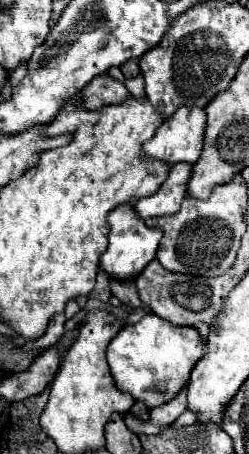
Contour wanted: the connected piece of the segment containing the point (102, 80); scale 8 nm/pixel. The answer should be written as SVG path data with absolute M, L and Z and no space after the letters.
M109 74L93 78L93 82L89 82L89 86L81 90L81 94L87 110L101 110L103 106L123 104L131 98L131 92L125 88L125 84L111 78Z

